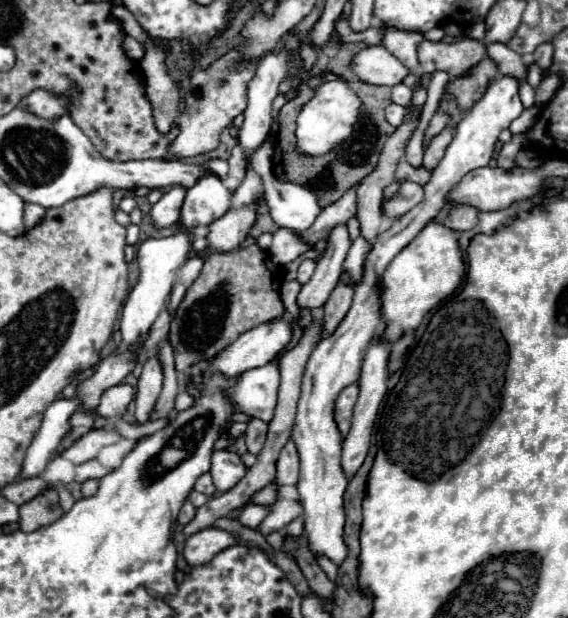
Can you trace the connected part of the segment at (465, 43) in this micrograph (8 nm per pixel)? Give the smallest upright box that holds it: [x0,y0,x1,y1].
[419,39,487,79]

